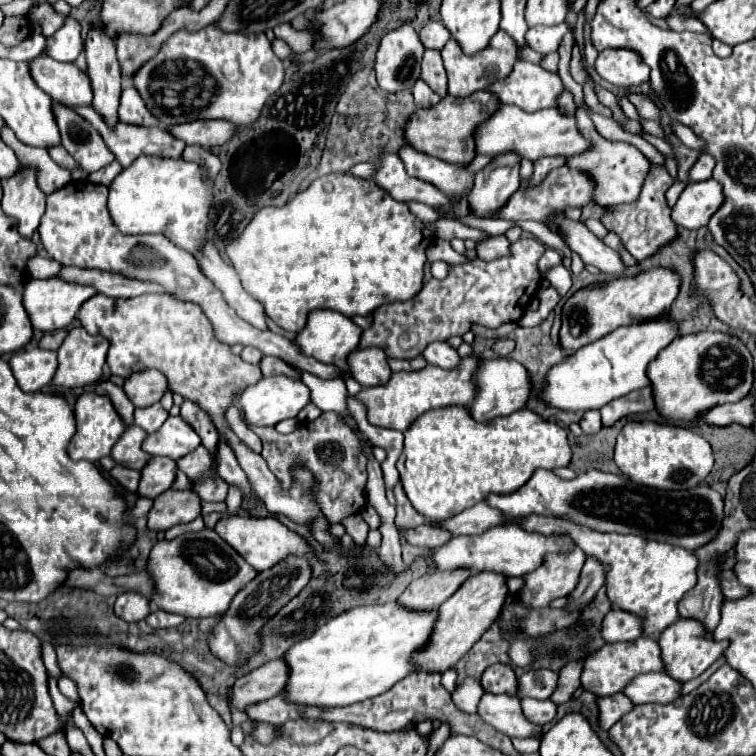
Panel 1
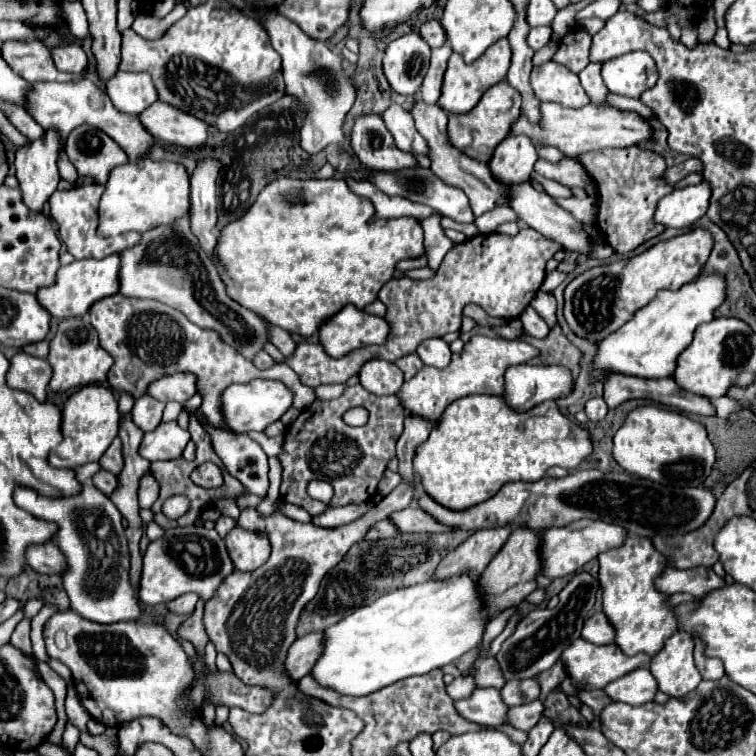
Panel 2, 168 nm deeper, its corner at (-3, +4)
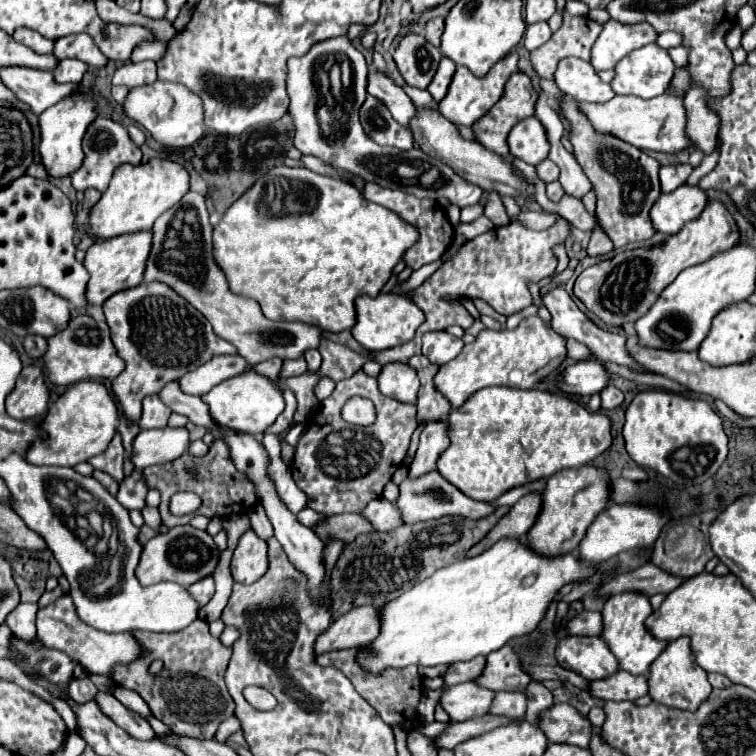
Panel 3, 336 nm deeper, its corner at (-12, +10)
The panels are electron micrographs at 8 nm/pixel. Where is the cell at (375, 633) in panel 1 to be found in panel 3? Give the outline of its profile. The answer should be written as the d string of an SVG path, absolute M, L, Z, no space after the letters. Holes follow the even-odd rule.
M500 540L496 546L492 546L492 548L486 550L484 554L478 554L476 558L464 558L464 560L460 560L460 562L454 562L454 564L446 566L446 568L440 568L440 570L438 570L436 574L432 574L430 578L426 578L426 580L422 580L420 584L416 584L414 588L402 592L396 600L384 604L384 606L380 608L380 612L378 612L380 632L378 632L378 636L376 636L372 642L368 642L368 644L362 646L362 650L360 650L358 656L356 656L356 662L358 662L366 672L370 672L370 674L374 674L374 676L380 676L380 674L386 672L386 670L392 670L392 668L400 670L400 668L406 668L408 664L416 664L416 666L436 666L436 664L454 664L454 662L460 662L460 660L472 660L472 658L478 656L478 654L486 656L486 654L494 652L496 648L504 646L506 642L510 642L512 638L522 638L522 636L530 634L530 632L538 626L538 622L542 620L542 616L544 616L544 612L546 612L550 600L554 598L554 594L556 594L564 584L576 582L576 580L582 580L582 578L588 578L588 576L592 576L592 572L594 572L594 568L582 564L574 552L572 552L572 554L564 554L564 556L560 556L560 558L542 558L540 554L532 552L526 544L522 544L522 540ZM526 578L528 578L528 580L530 580L530 578L536 578L536 580L534 580L532 584L530 584L530 582L524 584Z

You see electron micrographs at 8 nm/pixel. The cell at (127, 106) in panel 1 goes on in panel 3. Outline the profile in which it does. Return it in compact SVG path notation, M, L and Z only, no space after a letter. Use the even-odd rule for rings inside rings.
M144 60L144 62L136 62L136 64L124 64L114 72L114 86L128 86L138 88L138 86L146 86L156 82L156 62L152 60Z

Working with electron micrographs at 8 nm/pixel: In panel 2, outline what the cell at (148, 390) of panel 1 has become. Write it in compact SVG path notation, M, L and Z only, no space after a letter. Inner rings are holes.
M177 372L177 374L165 376L161 380L155 380L149 386L147 392L153 398L161 400L161 402L175 400L179 404L185 404L199 390L197 390L197 378L195 378L195 374L191 374L191 372Z

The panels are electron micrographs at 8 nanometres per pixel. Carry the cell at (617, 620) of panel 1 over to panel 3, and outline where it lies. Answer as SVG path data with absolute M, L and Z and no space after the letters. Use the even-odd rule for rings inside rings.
M580 612L570 624L570 634L574 636L600 636L604 630L600 612Z

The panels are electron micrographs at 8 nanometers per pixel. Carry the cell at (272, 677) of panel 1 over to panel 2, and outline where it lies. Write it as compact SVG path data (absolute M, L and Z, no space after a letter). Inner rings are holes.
M323 632L297 638L287 654L285 668L289 676L293 680L299 680L309 674L311 666L315 666L315 662L319 660L319 650L323 650Z

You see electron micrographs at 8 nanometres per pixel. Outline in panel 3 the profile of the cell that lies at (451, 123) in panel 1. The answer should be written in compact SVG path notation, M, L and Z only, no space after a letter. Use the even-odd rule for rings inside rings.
M516 72L512 74L512 78L508 80L506 88L504 88L504 94L502 98L472 126L472 132L474 132L474 138L476 142L480 142L482 146L486 146L488 150L496 152L496 154L502 154L502 156L508 156L508 144L506 144L506 138L510 134L510 130L524 118L532 116L534 114L534 104L536 104L536 88L532 86L530 78L522 72Z

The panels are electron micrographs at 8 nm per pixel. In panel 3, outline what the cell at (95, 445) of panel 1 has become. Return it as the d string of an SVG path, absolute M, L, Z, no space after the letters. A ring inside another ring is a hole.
M84 380L68 388L48 410L42 420L42 428L48 432L46 440L36 438L32 448L26 452L26 460L38 466L76 466L102 454L116 434L118 408L110 390L96 380Z

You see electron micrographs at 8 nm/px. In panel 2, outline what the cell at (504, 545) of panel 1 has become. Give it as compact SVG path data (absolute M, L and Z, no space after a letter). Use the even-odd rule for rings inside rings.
M577 520L563 528L545 528L541 538L543 540L543 574L549 578L575 574L587 562L595 560L597 554L623 546L625 538L627 538L627 530L611 522L599 522L599 520Z

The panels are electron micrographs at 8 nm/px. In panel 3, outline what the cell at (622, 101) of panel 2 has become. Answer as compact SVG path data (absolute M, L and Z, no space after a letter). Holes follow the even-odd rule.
M564 58L560 60L554 80L560 90L572 96L578 102L604 102L614 96L610 84L604 84L592 64L580 58Z

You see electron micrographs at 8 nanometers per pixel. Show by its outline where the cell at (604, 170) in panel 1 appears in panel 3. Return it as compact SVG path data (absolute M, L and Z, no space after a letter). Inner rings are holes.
M544 160L536 166L538 170L538 176L542 182L552 182L552 180L558 180L560 176L560 168L556 168L556 164L552 160Z

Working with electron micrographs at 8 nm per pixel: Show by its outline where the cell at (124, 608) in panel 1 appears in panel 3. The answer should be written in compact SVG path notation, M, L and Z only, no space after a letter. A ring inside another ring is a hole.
M134 468L134 472L120 482L120 492L118 492L116 500L126 510L134 510L134 508L142 510L146 506L146 494L148 494L146 478L144 478L142 470Z

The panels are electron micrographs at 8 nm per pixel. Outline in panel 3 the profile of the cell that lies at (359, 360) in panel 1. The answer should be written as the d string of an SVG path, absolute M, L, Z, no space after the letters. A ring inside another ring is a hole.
M404 362L384 364L378 374L380 392L398 402L414 402L418 386L420 382L416 370Z

